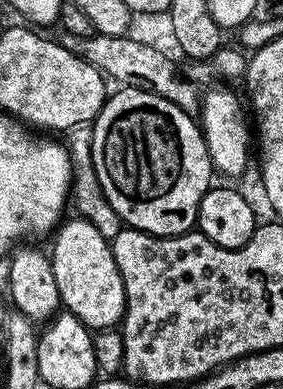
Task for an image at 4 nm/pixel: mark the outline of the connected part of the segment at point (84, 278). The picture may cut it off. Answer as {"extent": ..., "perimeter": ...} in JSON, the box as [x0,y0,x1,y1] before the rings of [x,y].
{"extent":[49,218,126,330],"perimeter":[[[81,218],[73,219],[67,219],[53,233],[54,252],[49,253],[50,265],[62,299],[61,307],[91,330],[121,325],[126,309],[126,295],[111,241],[105,240],[100,230],[92,226],[92,222]]]}

